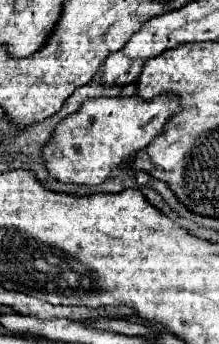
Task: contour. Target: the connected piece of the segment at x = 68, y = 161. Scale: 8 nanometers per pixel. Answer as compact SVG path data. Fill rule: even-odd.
M175 93L159 95L157 99L143 101L133 97L101 97L89 99L85 105L69 115L65 123L57 125L57 133L43 149L43 157L51 177L79 185L99 185L109 179L111 171L123 165L139 149L145 149L157 135L165 131L165 125L173 113L181 107L181 99Z

